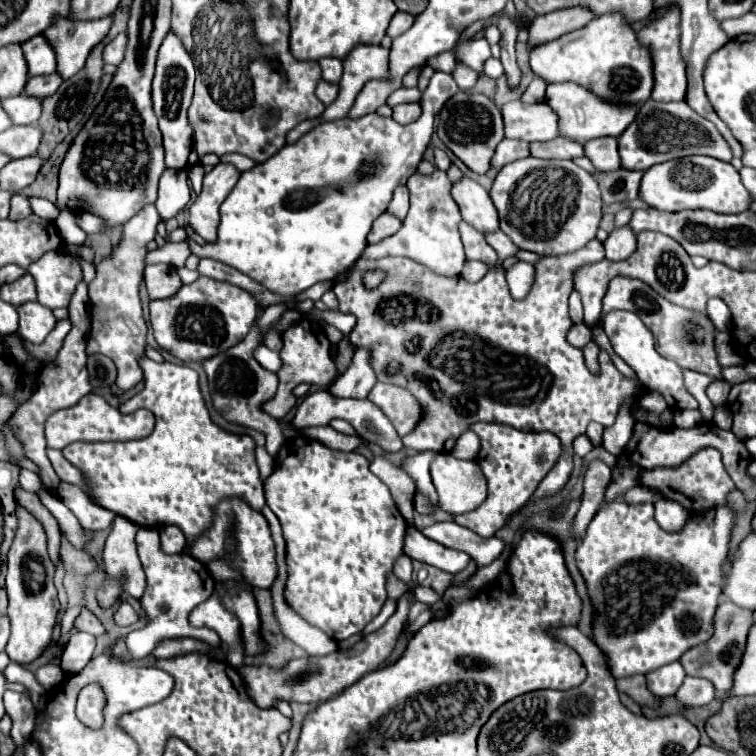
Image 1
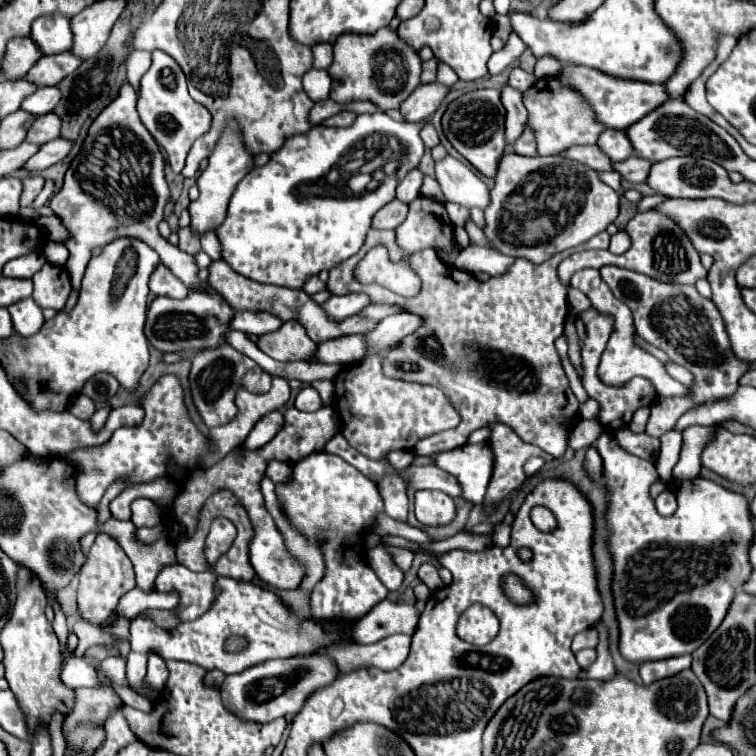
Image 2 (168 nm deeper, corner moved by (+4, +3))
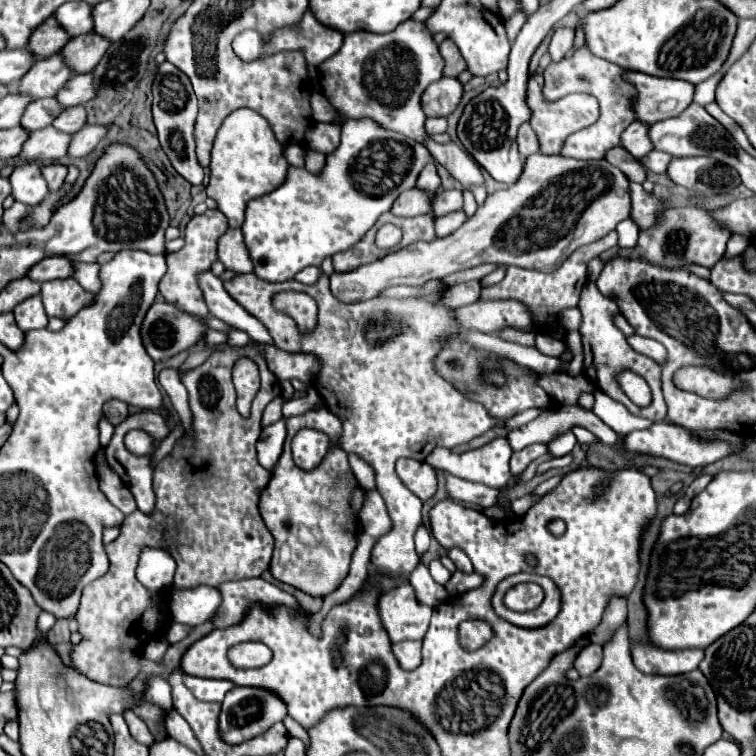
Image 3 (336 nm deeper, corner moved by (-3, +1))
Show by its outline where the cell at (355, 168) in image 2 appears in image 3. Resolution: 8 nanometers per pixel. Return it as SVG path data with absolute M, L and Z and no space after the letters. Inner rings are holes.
M346 119L342 123L342 141L330 155L326 155L326 165L318 175L310 173L306 167L290 165L284 183L276 191L248 201L242 233L244 245L252 255L250 259L254 273L272 283L288 281L294 279L294 275L304 267L320 267L326 257L348 251L348 247L354 247L366 235L382 213L390 211L392 203L402 191L414 187L418 173L430 161L432 155L422 143L416 143L414 139L408 139L396 131L382 129L372 119Z

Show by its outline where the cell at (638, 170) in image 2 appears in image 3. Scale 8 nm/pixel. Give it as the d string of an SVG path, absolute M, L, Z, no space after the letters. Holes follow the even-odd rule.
M650 151L640 163L644 165L646 171L652 171L652 173L664 173L668 163L670 163L672 155L668 153L662 153L662 151Z

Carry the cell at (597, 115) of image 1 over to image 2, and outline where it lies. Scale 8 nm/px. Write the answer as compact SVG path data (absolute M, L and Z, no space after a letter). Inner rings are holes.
M583 65L565 67L563 71L565 71L565 77L569 77L569 81L573 81L573 85L577 85L577 89L581 89L581 93L585 93L585 97L589 97L589 105L593 105L593 109L597 109L597 117L601 119L601 123L605 123L605 127L611 127L611 129L625 131L627 127L637 123L641 117L655 111L669 99L667 89L661 83L621 79L621 77L613 77L599 69L591 69L591 67L583 67Z

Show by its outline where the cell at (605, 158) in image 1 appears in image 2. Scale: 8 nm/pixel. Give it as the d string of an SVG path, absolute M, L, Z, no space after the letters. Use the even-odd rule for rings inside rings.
M605 129L605 133L601 133L597 145L611 157L611 161L623 161L633 155L633 145L625 131Z

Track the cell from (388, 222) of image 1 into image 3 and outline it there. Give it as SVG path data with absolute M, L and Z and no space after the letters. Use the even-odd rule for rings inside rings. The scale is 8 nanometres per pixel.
M410 189L400 193L400 199L396 199L396 203L392 205L392 215L396 217L416 217L416 215L424 215L430 213L430 199L434 195L418 191L418 189Z

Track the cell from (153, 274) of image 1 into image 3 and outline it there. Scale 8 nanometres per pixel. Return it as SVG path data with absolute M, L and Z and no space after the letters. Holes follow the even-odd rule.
M208 209L206 213L194 215L188 221L184 231L185 245L180 251L168 255L168 271L160 281L160 293L164 295L164 299L168 303L176 305L178 309L182 309L186 313L208 315L202 291L196 285L196 275L204 269L210 269L210 265L216 261L216 241L226 229L228 229L228 221L218 209Z

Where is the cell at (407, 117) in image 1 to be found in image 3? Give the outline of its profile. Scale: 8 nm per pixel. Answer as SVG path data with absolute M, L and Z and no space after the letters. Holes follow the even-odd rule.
M442 77L440 81L428 85L422 95L422 107L426 117L446 117L450 115L462 97L462 85L458 79Z

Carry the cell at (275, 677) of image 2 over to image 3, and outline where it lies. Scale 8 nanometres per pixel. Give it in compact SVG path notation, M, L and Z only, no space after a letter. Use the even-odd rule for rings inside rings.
M234 687L228 691L222 703L222 713L220 713L220 735L226 743L242 743L248 741L256 735L262 735L268 731L274 723L282 721L288 715L284 701L272 693L264 691L262 687Z

